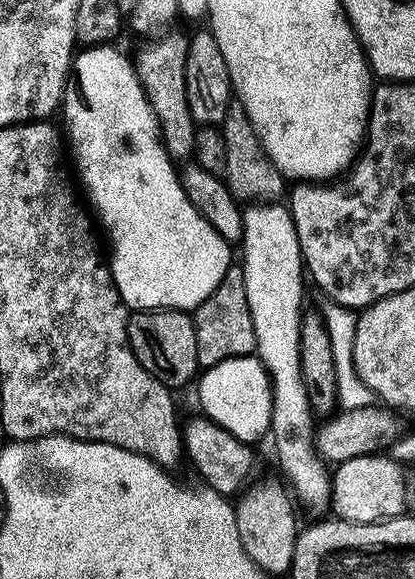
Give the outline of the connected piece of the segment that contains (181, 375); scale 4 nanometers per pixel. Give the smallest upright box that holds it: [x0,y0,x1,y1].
[127,310,199,388]

